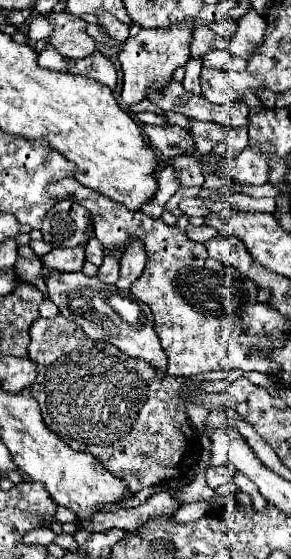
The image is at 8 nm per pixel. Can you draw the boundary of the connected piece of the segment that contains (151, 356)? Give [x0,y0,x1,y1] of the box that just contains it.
[46,270,166,376]

